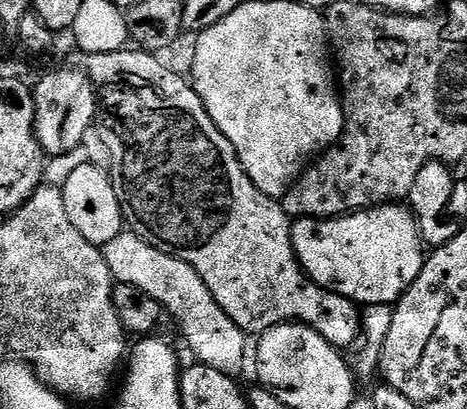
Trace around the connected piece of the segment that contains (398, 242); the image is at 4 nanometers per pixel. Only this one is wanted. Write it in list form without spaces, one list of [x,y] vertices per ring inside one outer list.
[[[383,204],[369,210],[355,210],[341,218],[299,218],[290,227],[294,257],[302,265],[302,271],[320,288],[336,292],[356,304],[384,306],[397,303],[407,288],[420,276],[424,261],[424,243],[418,232],[414,215],[405,205]]]

